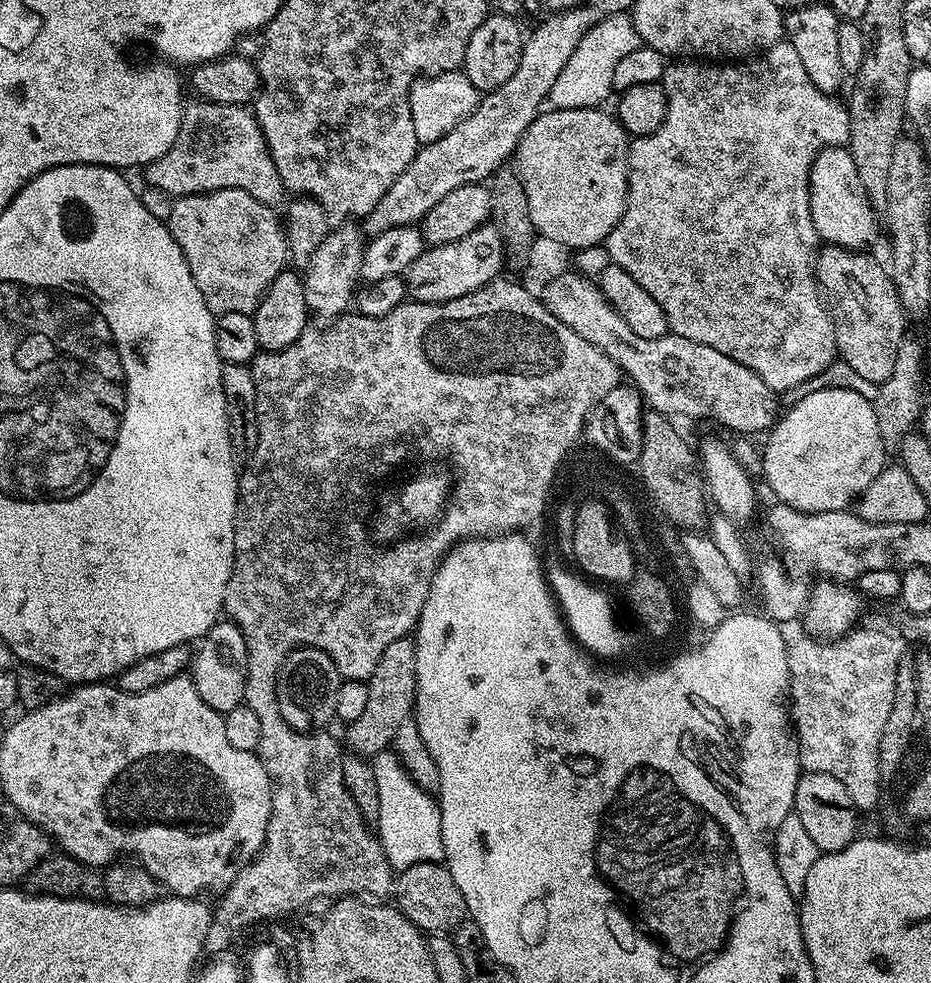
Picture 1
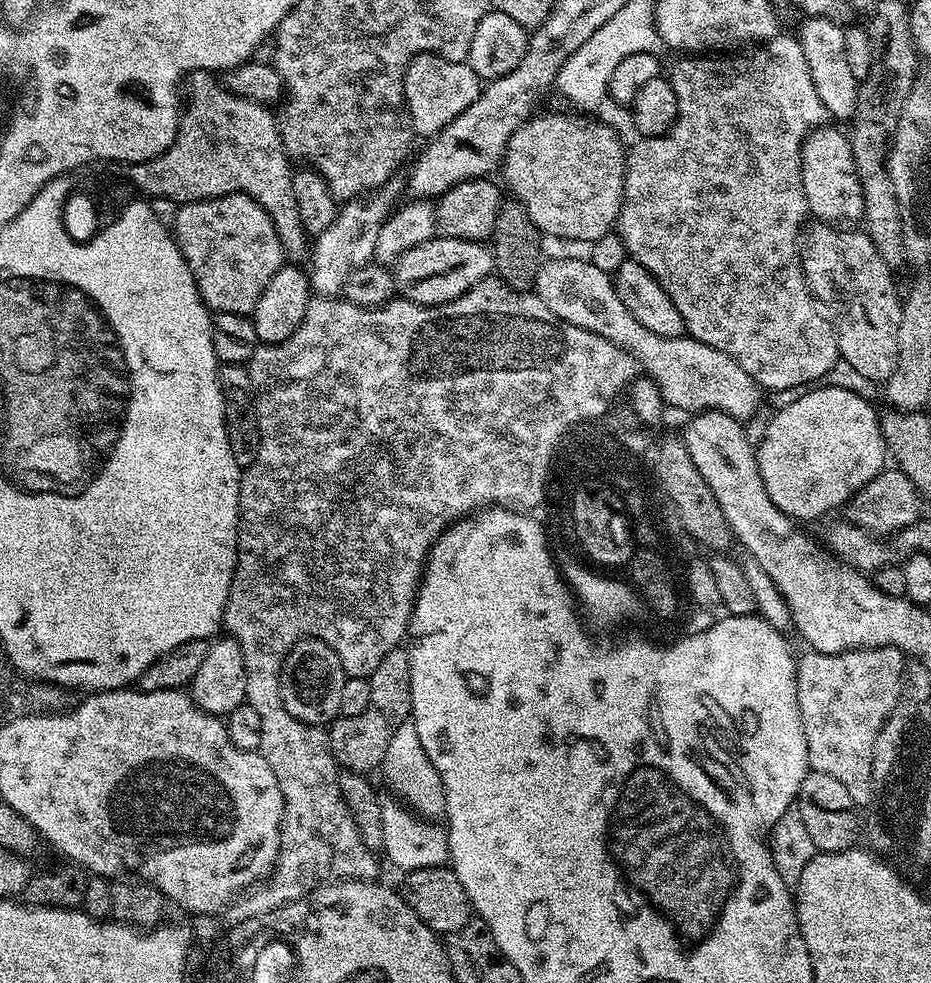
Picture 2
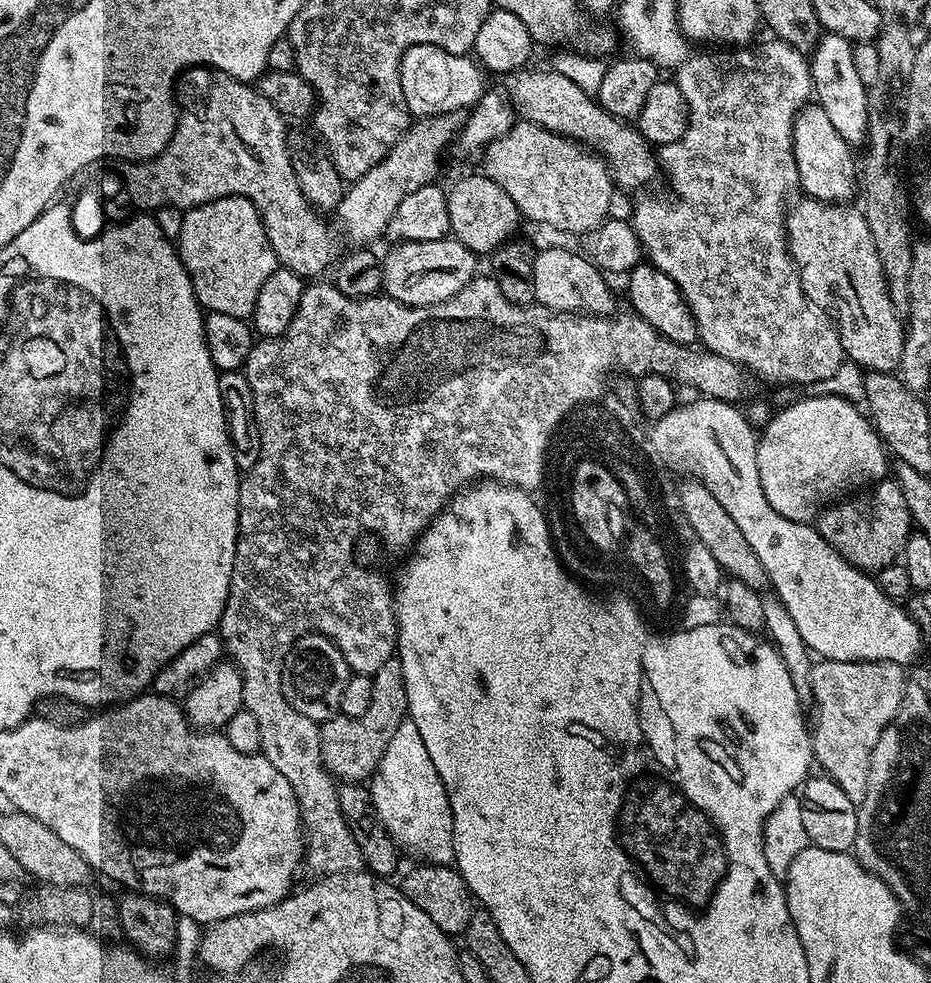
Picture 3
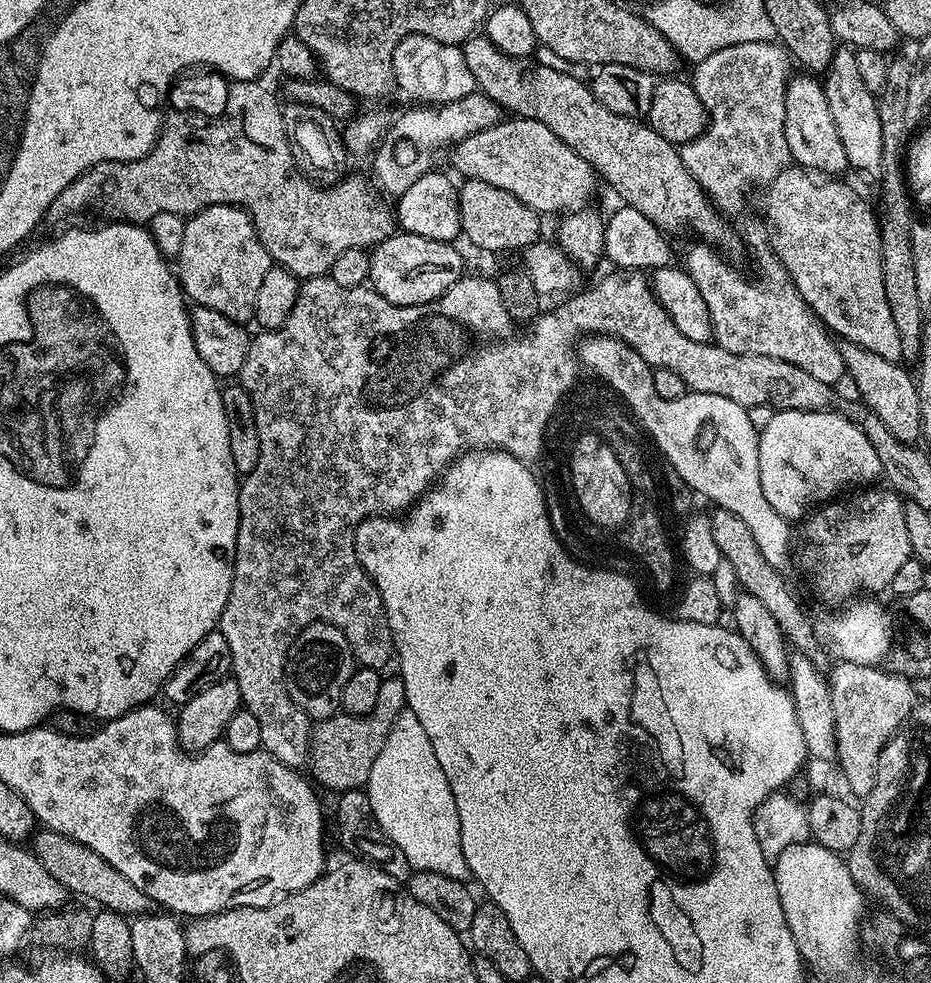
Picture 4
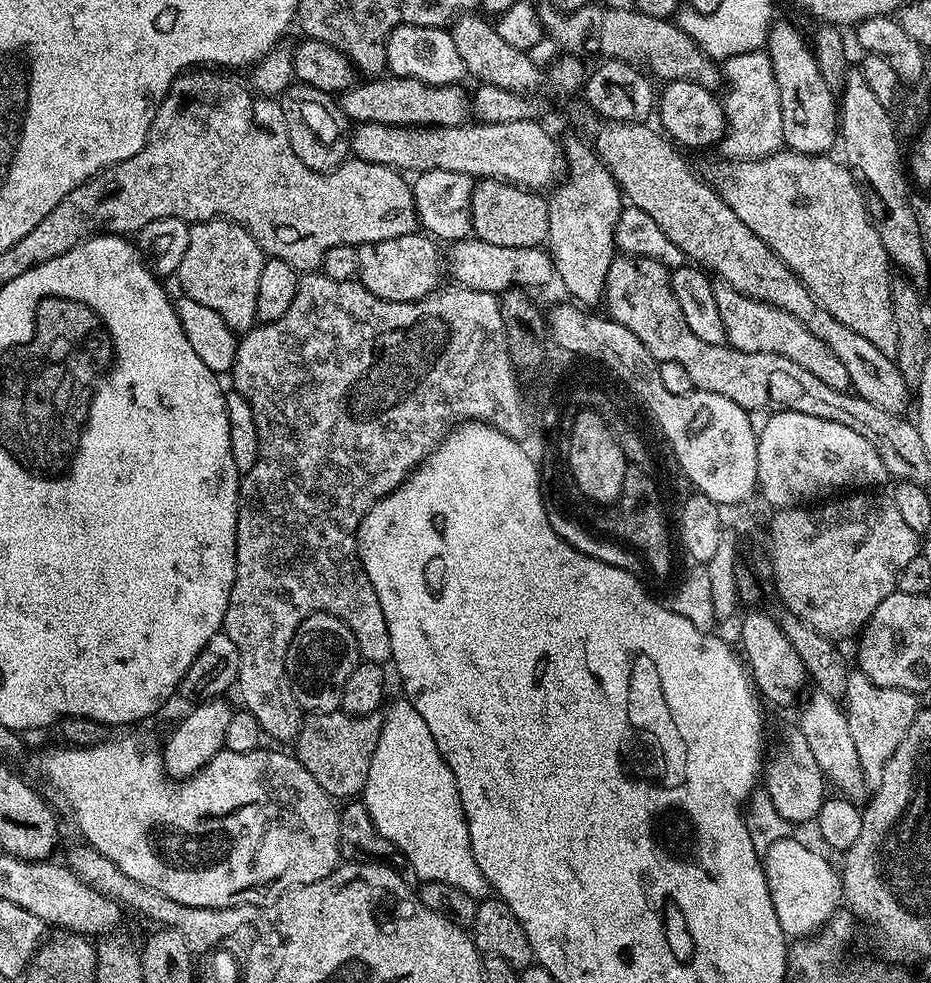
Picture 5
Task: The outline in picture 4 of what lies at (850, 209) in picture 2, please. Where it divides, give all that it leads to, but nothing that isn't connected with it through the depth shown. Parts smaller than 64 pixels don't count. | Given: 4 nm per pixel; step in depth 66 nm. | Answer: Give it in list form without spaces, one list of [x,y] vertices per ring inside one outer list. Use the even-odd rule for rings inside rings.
[[[812,74],[793,75],[786,92],[786,146],[789,157],[799,167],[816,174],[836,178],[849,171],[846,150],[842,150],[842,138],[838,138],[838,126],[830,114],[830,102],[826,102],[823,83]]]

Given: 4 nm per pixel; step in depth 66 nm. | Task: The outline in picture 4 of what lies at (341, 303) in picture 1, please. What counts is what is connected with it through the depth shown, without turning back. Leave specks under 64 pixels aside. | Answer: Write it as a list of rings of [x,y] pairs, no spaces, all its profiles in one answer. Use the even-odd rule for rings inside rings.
[[[479,90],[466,94],[466,98],[458,98],[439,107],[412,107],[416,108],[391,121],[388,131],[384,133],[383,140],[374,152],[376,161],[372,164],[372,172],[376,175],[375,187],[381,193],[389,192],[392,198],[399,198],[403,192],[410,190],[410,186],[414,186],[414,182],[418,182],[418,178],[433,171],[437,167],[436,155],[443,148],[451,149],[470,134],[478,134],[499,124],[502,119],[501,106]]]

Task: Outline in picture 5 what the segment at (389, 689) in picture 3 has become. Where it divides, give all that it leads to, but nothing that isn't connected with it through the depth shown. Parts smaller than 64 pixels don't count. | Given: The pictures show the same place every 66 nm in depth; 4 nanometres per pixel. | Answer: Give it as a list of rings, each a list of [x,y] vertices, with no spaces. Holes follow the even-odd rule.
[[[321,712],[307,717],[300,725],[300,733],[294,741],[294,755],[306,770],[333,798],[356,798],[366,786],[370,774],[370,762],[374,762],[374,750],[378,750],[378,734],[382,734],[383,715],[371,712],[369,716],[345,716],[343,712]]]

